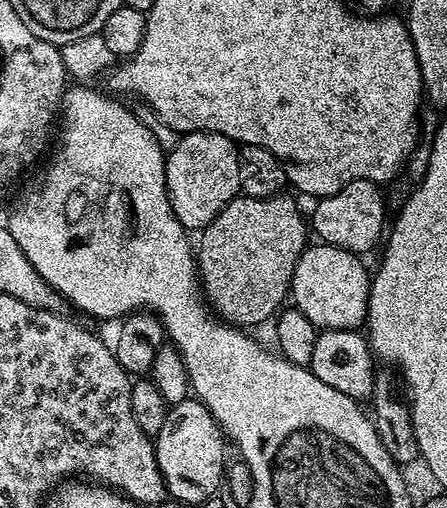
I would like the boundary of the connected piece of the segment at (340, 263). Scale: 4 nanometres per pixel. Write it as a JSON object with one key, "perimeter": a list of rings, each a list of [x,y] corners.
{"perimeter":[[[323,243],[309,244],[300,253],[298,263],[294,267],[294,275],[292,276],[292,288],[290,290],[290,301],[295,309],[302,311],[302,315],[306,315],[306,319],[310,319],[310,323],[316,325],[317,330],[323,331],[326,329],[354,329],[359,330],[361,326],[368,320],[368,287],[370,284],[370,269],[363,265],[361,258],[357,254],[346,251],[342,247],[334,247]]]}

